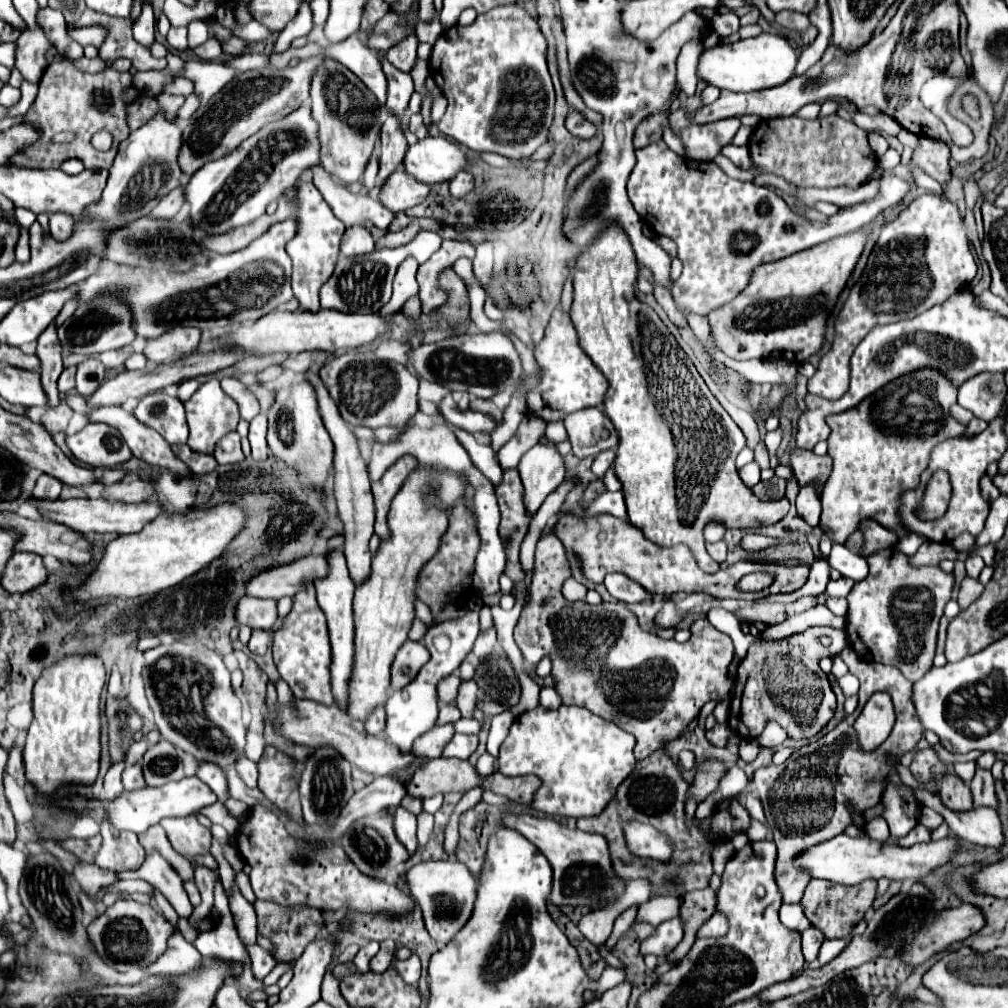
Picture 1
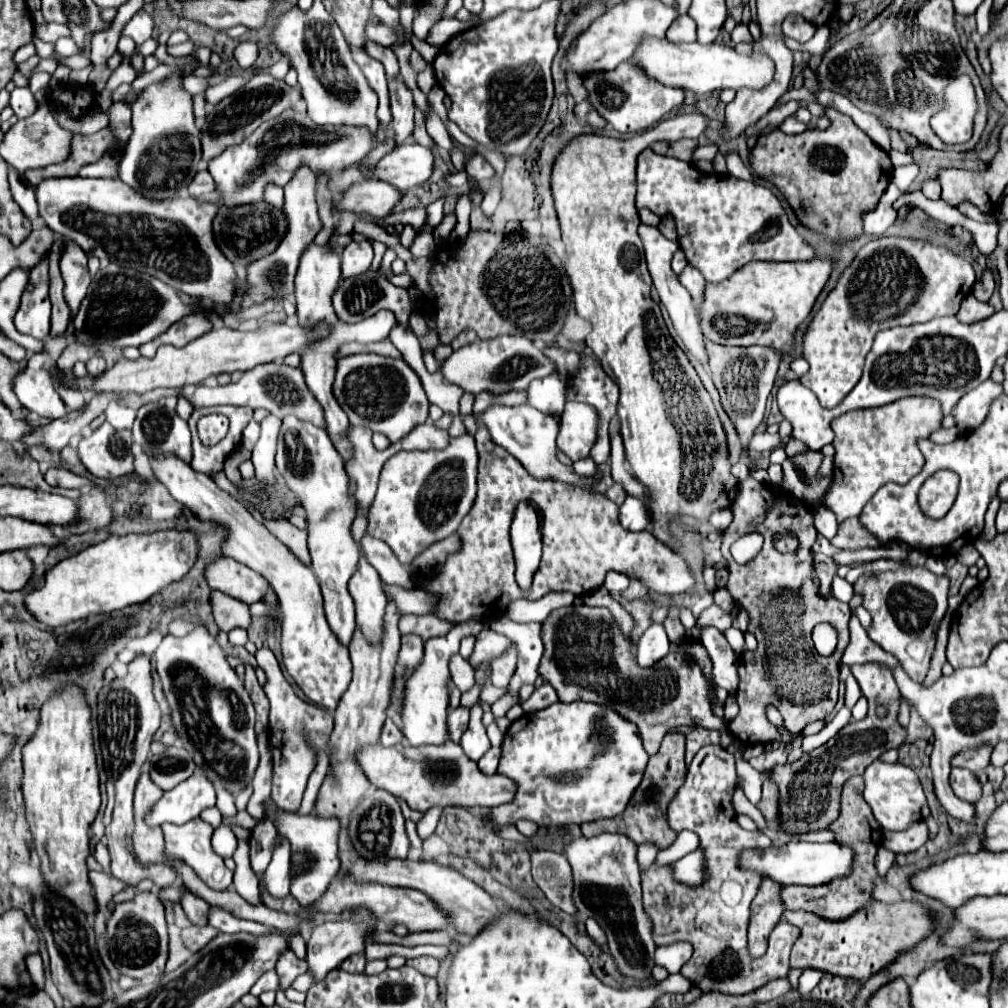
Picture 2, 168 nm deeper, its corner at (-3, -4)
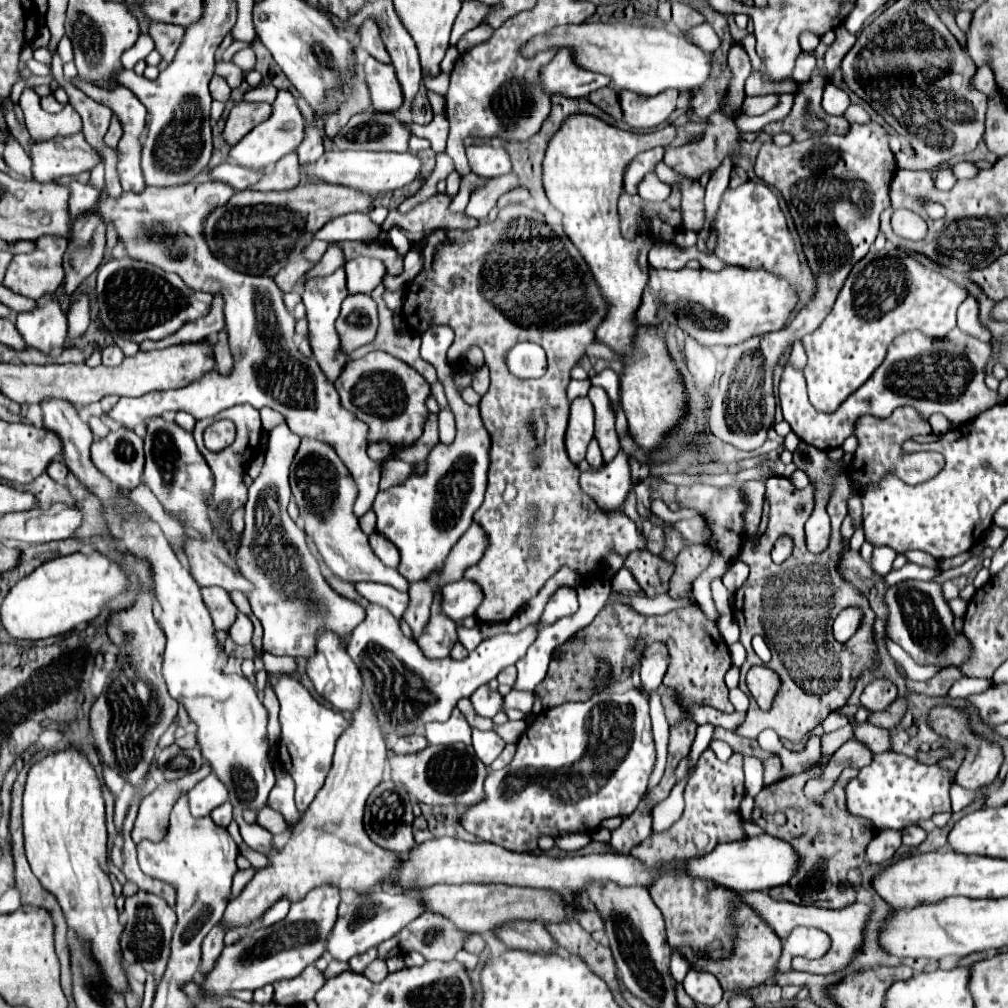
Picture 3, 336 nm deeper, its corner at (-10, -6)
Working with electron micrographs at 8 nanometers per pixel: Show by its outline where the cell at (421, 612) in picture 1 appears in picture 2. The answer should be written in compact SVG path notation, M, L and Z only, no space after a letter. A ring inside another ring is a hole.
M364 535L362 541L362 553L368 559L368 563L380 573L380 579L388 585L398 585L404 589L414 587L410 569L400 565L400 561L396 559L396 555L390 551L390 547L370 535Z

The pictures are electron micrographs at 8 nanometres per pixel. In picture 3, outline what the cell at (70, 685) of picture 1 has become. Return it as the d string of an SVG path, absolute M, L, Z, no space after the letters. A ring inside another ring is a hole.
M65 749L61 753L47 755L29 769L23 793L23 831L27 861L31 865L33 875L49 893L57 897L69 929L73 929L77 937L81 937L81 941L85 939L89 943L91 955L93 959L97 959L101 973L105 973L105 981L109 983L109 987L117 989L117 993L127 993L131 987L123 971L123 957L119 945L123 925L119 923L119 913L115 907L117 895L113 889L113 881L109 879L107 867L107 827L101 783L87 757L81 755L77 749Z

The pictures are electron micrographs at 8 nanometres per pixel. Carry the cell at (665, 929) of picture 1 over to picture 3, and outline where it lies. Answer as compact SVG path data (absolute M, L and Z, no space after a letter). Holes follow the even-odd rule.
M673 953L673 957L671 957L671 975L677 983L681 983L685 979L689 969L691 969L691 965L685 961L685 957L681 953Z

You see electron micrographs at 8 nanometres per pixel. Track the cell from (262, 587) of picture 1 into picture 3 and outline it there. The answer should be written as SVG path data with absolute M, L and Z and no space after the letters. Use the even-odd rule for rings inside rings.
M185 539L185 555L189 559L189 573L199 587L217 585L225 591L249 591L249 581L237 573L235 561L221 541Z

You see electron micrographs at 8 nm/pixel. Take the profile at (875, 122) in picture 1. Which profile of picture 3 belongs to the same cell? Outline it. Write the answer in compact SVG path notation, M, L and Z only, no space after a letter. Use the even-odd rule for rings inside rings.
M801 53L793 67L793 79L805 81L813 69L815 69L815 57L811 53Z

